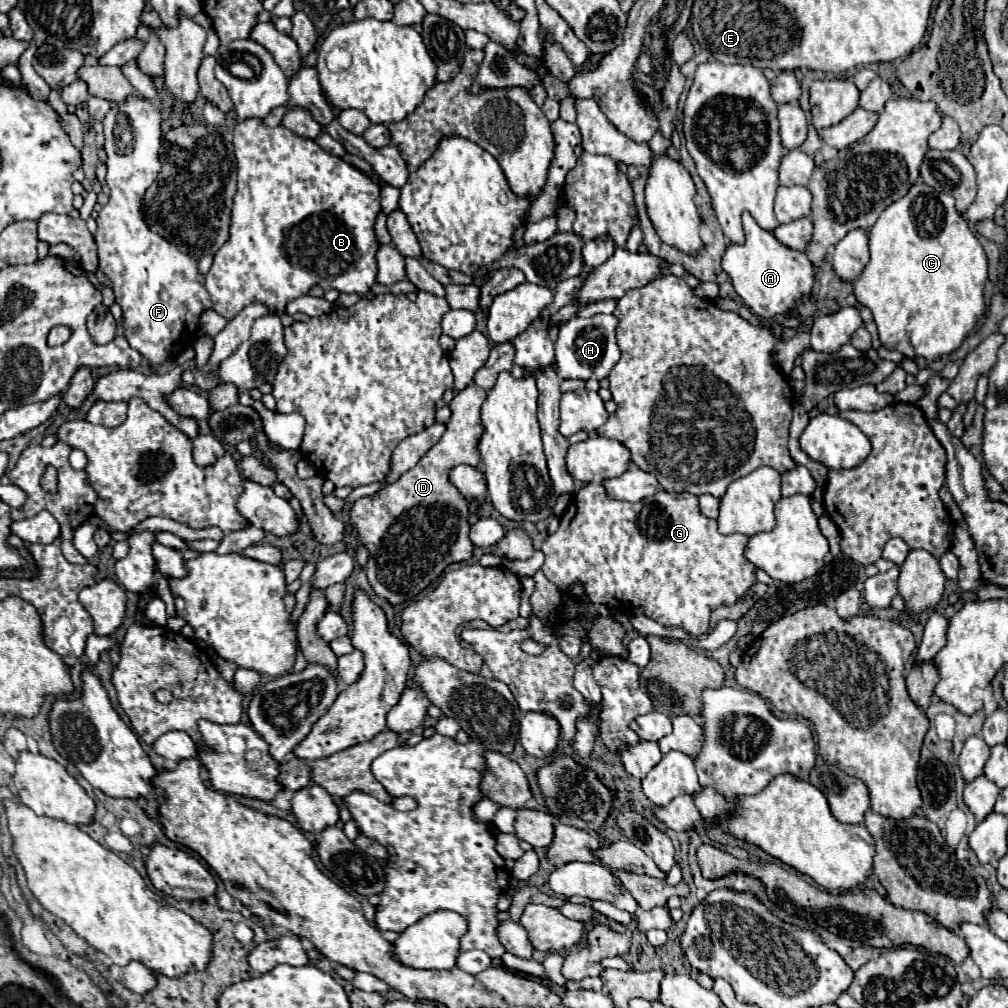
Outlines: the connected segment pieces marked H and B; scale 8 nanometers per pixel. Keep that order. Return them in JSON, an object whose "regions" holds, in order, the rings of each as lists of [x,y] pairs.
{"regions":[[[[595,314],[589,318],[571,318],[569,322],[561,324],[559,338],[555,342],[555,356],[557,356],[557,374],[561,380],[565,378],[579,378],[589,380],[607,378],[609,370],[619,360],[619,346],[615,340],[619,320],[613,314]]],[[[251,118],[251,120],[243,120],[235,126],[233,130],[233,146],[235,146],[235,158],[237,158],[237,194],[233,198],[233,210],[231,210],[231,236],[229,240],[217,250],[213,266],[209,270],[209,274],[205,276],[205,288],[211,296],[213,302],[213,310],[219,312],[221,316],[225,316],[227,320],[235,318],[247,304],[253,302],[261,302],[265,304],[271,312],[281,314],[285,304],[307,294],[311,286],[319,284],[323,290],[337,290],[337,292],[345,292],[345,294],[363,294],[367,290],[371,290],[371,286],[377,282],[377,262],[375,262],[375,252],[379,248],[379,242],[375,238],[375,218],[381,212],[381,204],[379,204],[379,186],[365,176],[361,170],[357,170],[353,164],[345,162],[339,156],[327,154],[315,140],[305,140],[295,136],[291,130],[287,130],[283,124],[269,128],[263,126],[263,122],[259,118]]]]}

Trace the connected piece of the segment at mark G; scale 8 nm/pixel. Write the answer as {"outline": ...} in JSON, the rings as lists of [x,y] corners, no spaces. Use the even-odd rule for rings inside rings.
{"outline":[[[585,484],[579,492],[573,494],[565,514],[561,516],[561,524],[557,528],[557,532],[549,534],[549,538],[543,542],[541,550],[545,554],[545,562],[541,566],[543,574],[561,590],[577,580],[581,580],[585,584],[585,592],[589,596],[589,600],[593,604],[605,604],[607,608],[621,612],[625,616],[633,616],[633,614],[643,614],[663,626],[681,626],[683,630],[687,630],[691,636],[701,636],[709,630],[709,616],[715,608],[719,606],[733,606],[739,598],[745,596],[745,592],[757,582],[755,580],[755,566],[751,562],[747,562],[745,558],[745,548],[747,548],[749,538],[745,534],[719,534],[717,530],[717,520],[713,518],[703,518],[703,514],[699,514],[699,500],[693,494],[677,494],[677,492],[665,492],[665,490],[657,490],[651,498],[643,498],[639,502],[625,502],[625,500],[617,500],[617,498],[609,498],[607,490],[603,490],[601,484]]]}

